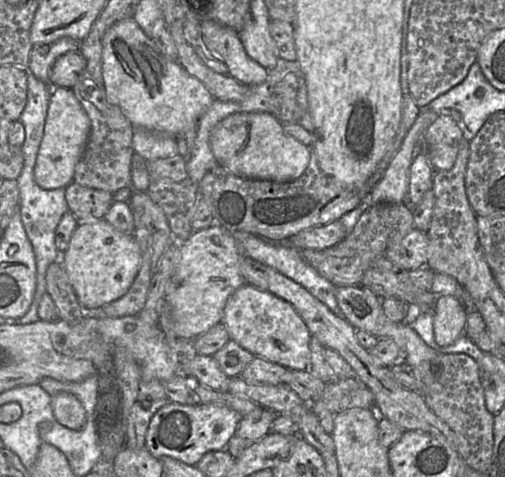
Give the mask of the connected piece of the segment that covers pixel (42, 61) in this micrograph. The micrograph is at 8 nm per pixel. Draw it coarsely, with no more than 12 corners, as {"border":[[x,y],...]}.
{"border":[[62,37],[32,45],[28,64],[36,78],[49,84],[55,60],[78,51],[79,43]]}

